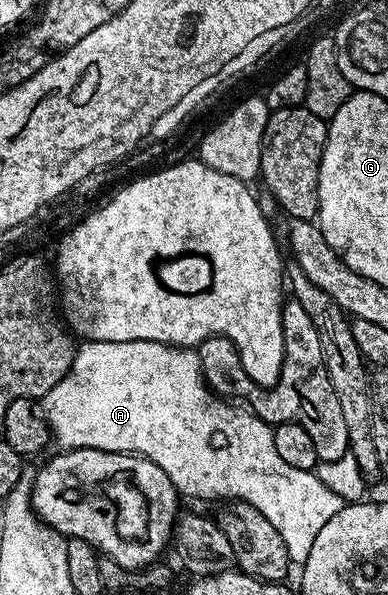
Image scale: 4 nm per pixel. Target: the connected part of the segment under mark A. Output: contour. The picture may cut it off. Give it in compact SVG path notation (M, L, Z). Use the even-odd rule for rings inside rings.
M98 341L90 343L81 342L76 349L76 356L62 381L50 389L42 397L42 414L44 420L48 423L48 429L57 448L71 449L74 447L89 447L90 449L102 449L103 451L121 451L123 455L140 455L143 459L154 461L162 473L175 485L177 492L181 496L193 495L196 499L220 499L219 501L243 501L254 505L278 533L282 533L282 541L288 547L288 558L293 564L303 565L306 557L310 553L310 545L314 545L314 537L338 513L343 509L346 503L361 502L364 498L364 486L366 480L358 467L357 459L351 454L346 454L338 461L318 463L315 471L303 471L294 469L294 465L286 465L282 457L278 457L278 449L274 449L274 437L272 436L272 427L263 423L257 415L253 415L247 406L237 405L224 397L217 397L210 390L207 383L204 382L204 374L200 371L200 353L199 350L191 347L170 347L166 343L158 341L122 341L121 343L111 343L110 341Z

